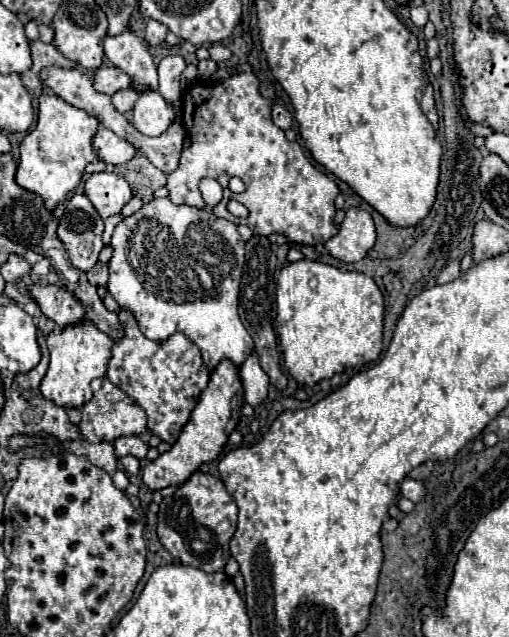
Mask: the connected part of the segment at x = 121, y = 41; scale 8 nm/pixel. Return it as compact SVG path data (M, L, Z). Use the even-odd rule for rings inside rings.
M130 27L124 31L124 35L108 35L104 39L104 53L118 69L132 77L138 91L158 87L158 73L148 47Z

